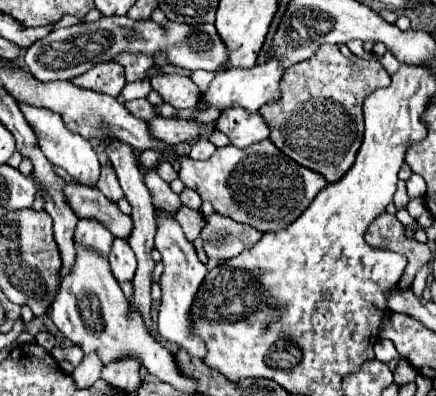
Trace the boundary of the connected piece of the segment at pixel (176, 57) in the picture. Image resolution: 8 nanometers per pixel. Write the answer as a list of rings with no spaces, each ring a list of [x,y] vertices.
[[[101,17],[95,23],[79,23],[67,29],[51,31],[45,39],[33,43],[25,51],[25,63],[35,79],[57,81],[57,79],[75,79],[89,71],[95,63],[111,61],[121,51],[135,51],[153,55],[155,51],[165,51],[171,65],[185,69],[205,69],[217,73],[227,63],[227,47],[221,41],[215,25],[181,25],[167,23],[161,27],[153,21],[131,21],[129,17]]]

